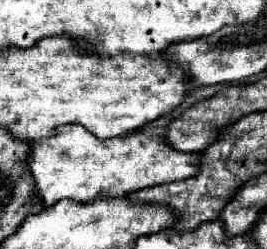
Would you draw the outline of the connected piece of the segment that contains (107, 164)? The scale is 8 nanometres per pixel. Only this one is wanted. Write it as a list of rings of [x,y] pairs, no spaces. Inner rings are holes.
[[[63,125],[63,129],[57,129],[51,137],[31,141],[31,151],[25,159],[25,165],[29,167],[37,187],[39,187],[39,199],[43,207],[51,207],[61,199],[73,199],[79,203],[91,203],[97,197],[123,197],[127,193],[151,187],[151,185],[161,185],[161,183],[171,183],[171,181],[183,181],[197,173],[199,169],[199,153],[181,153],[163,143],[159,135],[151,133],[151,139],[147,133],[137,131],[127,137],[115,137],[101,141],[95,135],[87,133],[87,129],[79,125]]]

